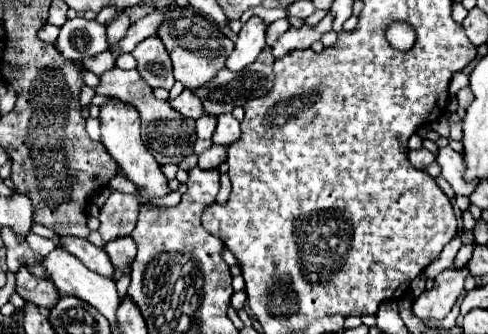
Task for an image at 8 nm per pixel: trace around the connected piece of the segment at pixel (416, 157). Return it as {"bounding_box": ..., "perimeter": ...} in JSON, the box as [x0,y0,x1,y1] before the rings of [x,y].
{"bounding_box":[409,147,435,169],"perimeter":[[[421,147],[417,151],[409,151],[409,161],[417,169],[427,169],[427,165],[431,165],[435,161],[435,155],[431,151],[427,151],[425,147]]]}

